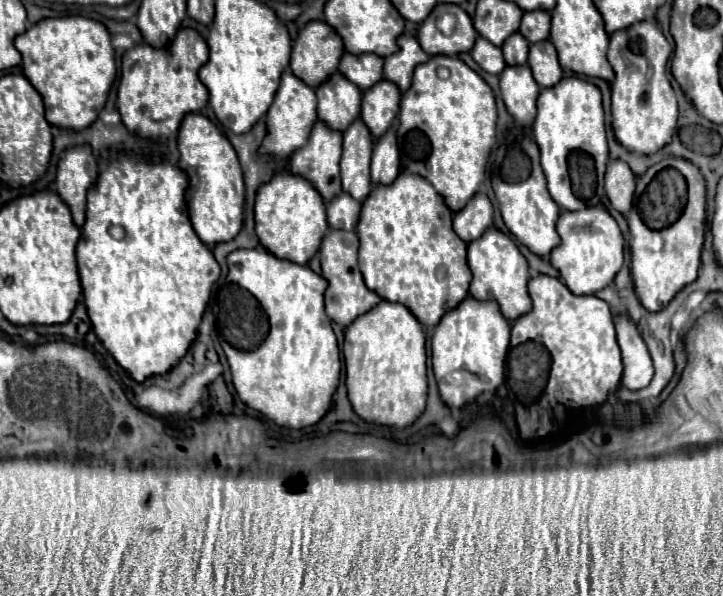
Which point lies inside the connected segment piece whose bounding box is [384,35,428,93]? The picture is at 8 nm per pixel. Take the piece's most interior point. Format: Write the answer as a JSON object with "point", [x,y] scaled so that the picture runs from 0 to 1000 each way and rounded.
{"point":[552,112]}

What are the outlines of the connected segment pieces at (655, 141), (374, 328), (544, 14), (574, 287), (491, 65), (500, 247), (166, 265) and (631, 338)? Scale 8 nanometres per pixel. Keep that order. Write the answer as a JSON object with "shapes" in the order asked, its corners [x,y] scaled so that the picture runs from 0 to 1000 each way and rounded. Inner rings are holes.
{"shapes":[[[[885,35],[869,45],[866,52],[855,52],[844,59],[841,102],[852,122],[852,133],[846,138],[846,216],[852,223],[852,233],[871,253],[893,257],[893,260],[907,257],[921,240],[927,240],[936,221],[938,169],[921,129],[921,106],[927,89],[929,79],[905,35]]],[[[526,505],[515,522],[490,535],[484,549],[479,549],[476,565],[476,609],[479,609],[479,649],[484,676],[495,700],[523,713],[542,713],[550,720],[564,716],[573,703],[578,703],[589,680],[589,565],[584,545],[570,529],[564,515],[556,508]]],[[[728,18],[719,39],[719,55],[733,69],[750,69],[761,59],[761,22],[758,18]]],[[[808,347],[802,354],[775,354],[775,411],[763,418],[761,441],[775,455],[777,471],[794,495],[822,495],[849,471],[863,438],[863,398],[852,367],[833,347]]],[[[658,65],[658,76],[656,82],[650,86],[653,89],[653,99],[675,122],[683,122],[683,126],[692,126],[694,116],[700,112],[697,106],[697,92],[692,86],[692,79],[675,72],[675,65]]],[[[683,378],[669,388],[664,401],[656,401],[647,408],[647,448],[653,455],[653,475],[650,475],[650,495],[658,502],[683,502],[689,505],[694,525],[700,535],[711,539],[719,529],[730,525],[736,518],[736,505],[728,485],[730,475],[730,438],[714,414],[714,408],[686,384]]],[[[183,260],[158,263],[122,317],[119,374],[105,414],[116,508],[136,569],[191,643],[207,629],[235,622],[246,602],[257,596],[271,565],[293,478],[304,465],[304,445],[293,421],[266,384],[254,337],[257,317],[260,294],[254,294],[246,277],[238,277],[230,267],[210,273]],[[155,378],[166,378],[174,388],[172,401],[158,401],[149,391]]],[[[849,522],[849,545],[852,545],[855,579],[860,586],[860,609],[863,609],[860,646],[866,653],[891,653],[905,629],[896,582],[880,542],[869,529],[863,525],[852,529]]]]}

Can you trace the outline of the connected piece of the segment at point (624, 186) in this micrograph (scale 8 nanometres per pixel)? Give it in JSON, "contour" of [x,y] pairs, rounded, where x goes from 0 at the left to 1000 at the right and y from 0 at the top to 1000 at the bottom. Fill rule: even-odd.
{"contour":[[[844,267],[835,314],[849,351],[855,351],[858,357],[869,357],[874,351],[877,320],[880,320],[880,294],[869,280],[869,273],[858,267]]]}

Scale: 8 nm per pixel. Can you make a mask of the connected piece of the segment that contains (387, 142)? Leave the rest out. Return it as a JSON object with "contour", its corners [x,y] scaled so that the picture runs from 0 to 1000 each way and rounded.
{"contour":[[[537,216],[526,233],[517,237],[512,287],[515,307],[542,307],[542,300],[548,300],[553,290],[553,257],[545,216]]]}

